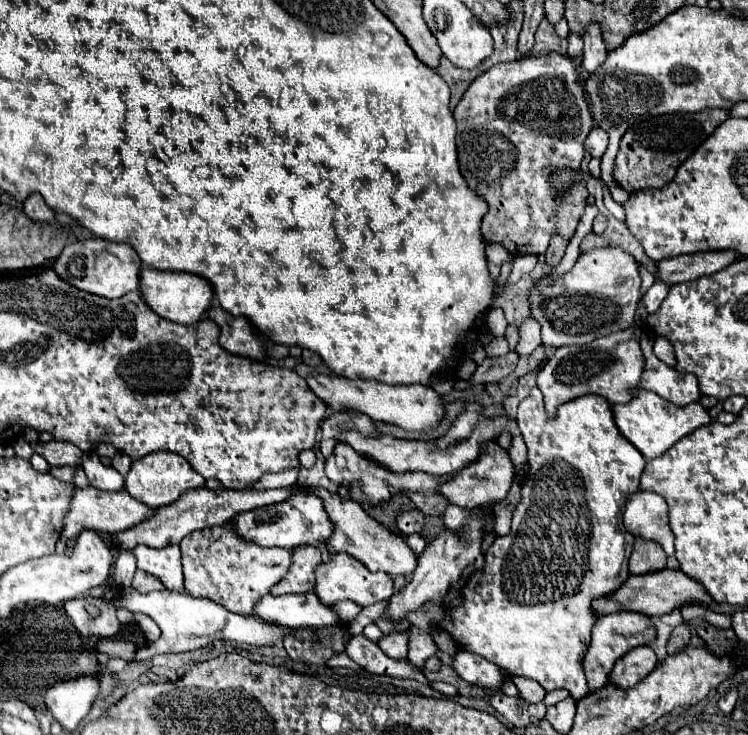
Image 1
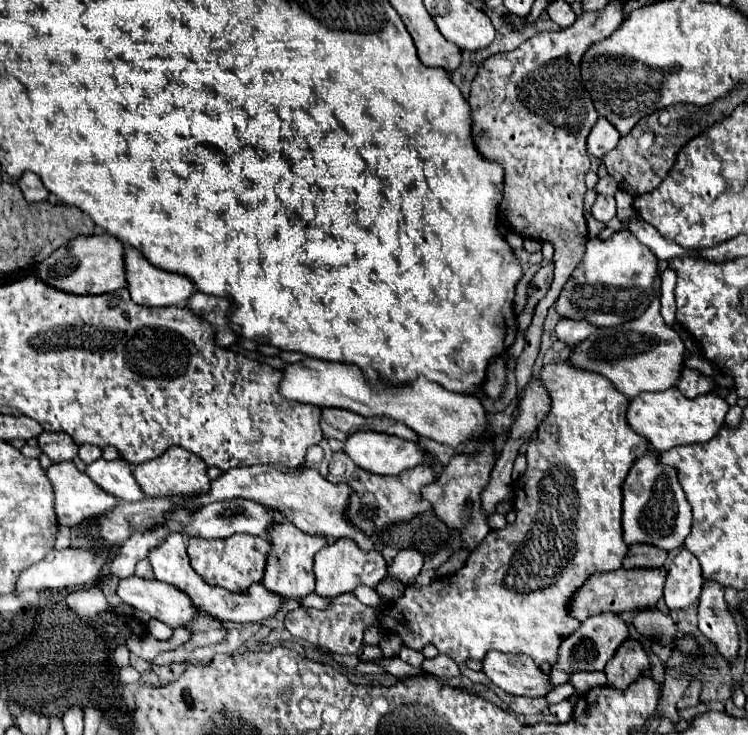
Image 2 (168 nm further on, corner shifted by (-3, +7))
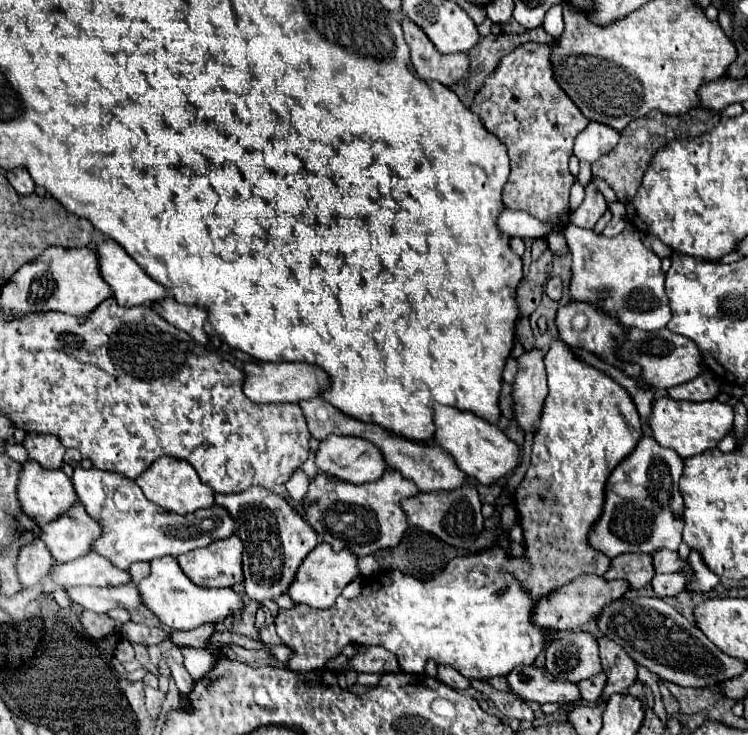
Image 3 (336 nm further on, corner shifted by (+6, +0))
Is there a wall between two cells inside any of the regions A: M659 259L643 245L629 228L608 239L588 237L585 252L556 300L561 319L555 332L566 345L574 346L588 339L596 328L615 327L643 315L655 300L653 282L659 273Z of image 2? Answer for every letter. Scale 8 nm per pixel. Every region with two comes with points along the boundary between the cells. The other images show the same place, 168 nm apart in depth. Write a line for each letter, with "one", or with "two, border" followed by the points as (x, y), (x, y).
A: two, border (561, 318), (586, 319), (596, 327)

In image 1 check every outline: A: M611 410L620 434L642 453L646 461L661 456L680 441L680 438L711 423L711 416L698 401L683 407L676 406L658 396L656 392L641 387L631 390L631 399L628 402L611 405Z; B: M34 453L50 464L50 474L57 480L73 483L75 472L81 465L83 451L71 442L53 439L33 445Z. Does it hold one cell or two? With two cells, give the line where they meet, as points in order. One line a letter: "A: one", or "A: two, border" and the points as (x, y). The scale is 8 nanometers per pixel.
A: one
B: two, border (79, 465), (64, 466), (50, 467)

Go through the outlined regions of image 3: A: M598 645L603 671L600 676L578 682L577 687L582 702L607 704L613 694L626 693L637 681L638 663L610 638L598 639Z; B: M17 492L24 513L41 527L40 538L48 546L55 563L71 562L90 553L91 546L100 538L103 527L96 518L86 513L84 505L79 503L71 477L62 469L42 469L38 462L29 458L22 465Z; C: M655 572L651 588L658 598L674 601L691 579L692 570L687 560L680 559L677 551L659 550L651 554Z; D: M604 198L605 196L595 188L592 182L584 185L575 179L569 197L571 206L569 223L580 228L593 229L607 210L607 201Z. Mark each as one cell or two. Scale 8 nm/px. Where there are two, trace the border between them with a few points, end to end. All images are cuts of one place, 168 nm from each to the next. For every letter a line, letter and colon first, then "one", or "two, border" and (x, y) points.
A: two, border (603, 671), (605, 677), (604, 685), (597, 697), (597, 701)
B: two, border (79, 504), (71, 506), (56, 519), (40, 526)
C: two, border (657, 573), (667, 574), (682, 571), (687, 580)
D: two, border (585, 185), (583, 199), (571, 211)

